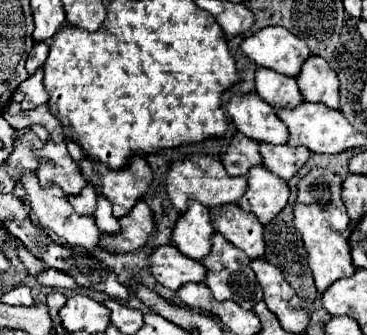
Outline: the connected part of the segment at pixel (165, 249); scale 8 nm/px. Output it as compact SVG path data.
M160 246L150 256L150 262L152 262L154 278L170 290L176 290L188 282L206 280L206 272L202 264L180 254L180 250L174 246Z

